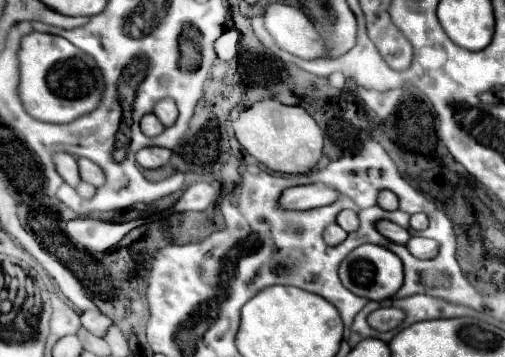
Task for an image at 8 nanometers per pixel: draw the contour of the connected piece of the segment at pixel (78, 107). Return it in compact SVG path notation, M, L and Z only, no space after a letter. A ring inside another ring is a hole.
M28 33L20 41L18 49L18 73L20 73L20 101L26 113L38 121L46 123L70 123L80 115L96 109L102 97L102 75L96 63L76 49L70 41L58 35ZM88 61L88 71L86 71ZM88 73L88 85L86 85Z

